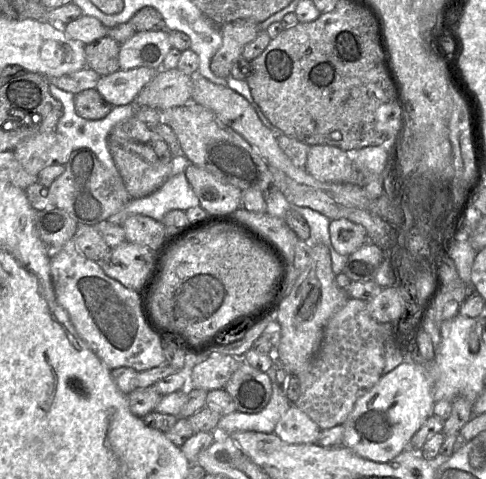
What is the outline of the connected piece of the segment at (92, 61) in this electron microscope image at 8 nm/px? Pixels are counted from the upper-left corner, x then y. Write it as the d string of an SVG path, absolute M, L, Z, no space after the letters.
M105 36L84 46L87 67L99 76L106 76L119 69L118 54L120 44Z

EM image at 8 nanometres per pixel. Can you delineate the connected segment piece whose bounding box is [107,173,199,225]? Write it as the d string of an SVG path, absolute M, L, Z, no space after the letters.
M184 173L170 176L167 181L152 194L138 199L130 199L121 210L109 217L109 223L122 225L132 215L140 214L162 221L166 213L178 209L186 211L199 205Z

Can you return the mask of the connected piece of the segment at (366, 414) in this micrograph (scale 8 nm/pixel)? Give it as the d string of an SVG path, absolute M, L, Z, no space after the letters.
M404 361L392 371L382 374L378 382L355 402L353 410L342 424L344 426L343 446L362 458L385 463L408 447L413 435L433 416L435 401L432 370L426 364L418 365Z

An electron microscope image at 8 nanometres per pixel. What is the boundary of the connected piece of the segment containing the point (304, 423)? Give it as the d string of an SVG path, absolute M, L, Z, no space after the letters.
M295 405L278 420L274 433L289 444L317 443L321 432L319 425Z

